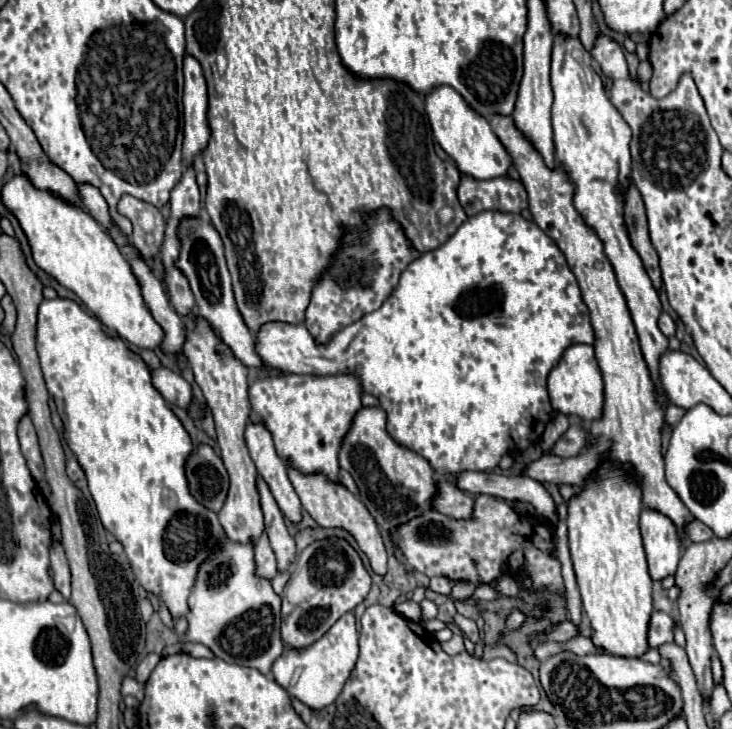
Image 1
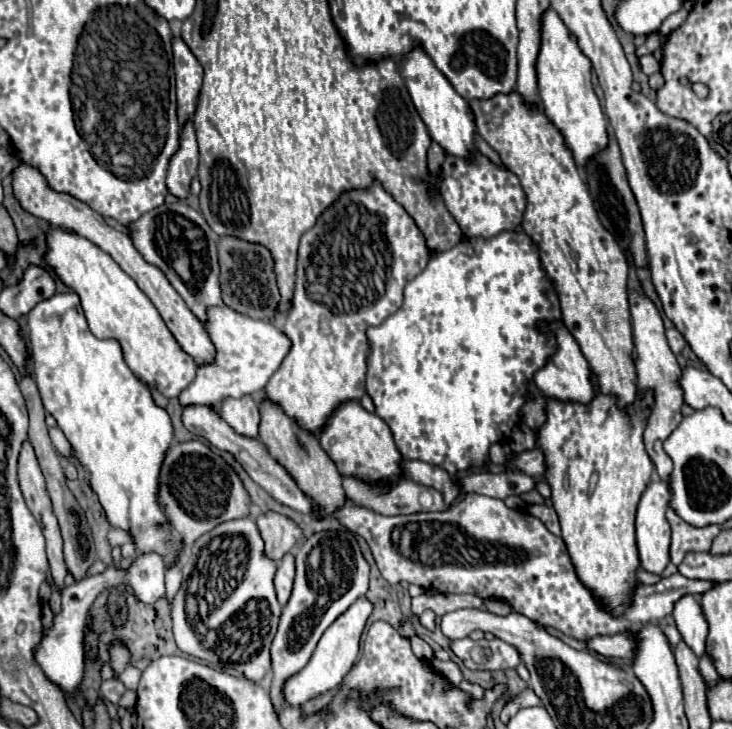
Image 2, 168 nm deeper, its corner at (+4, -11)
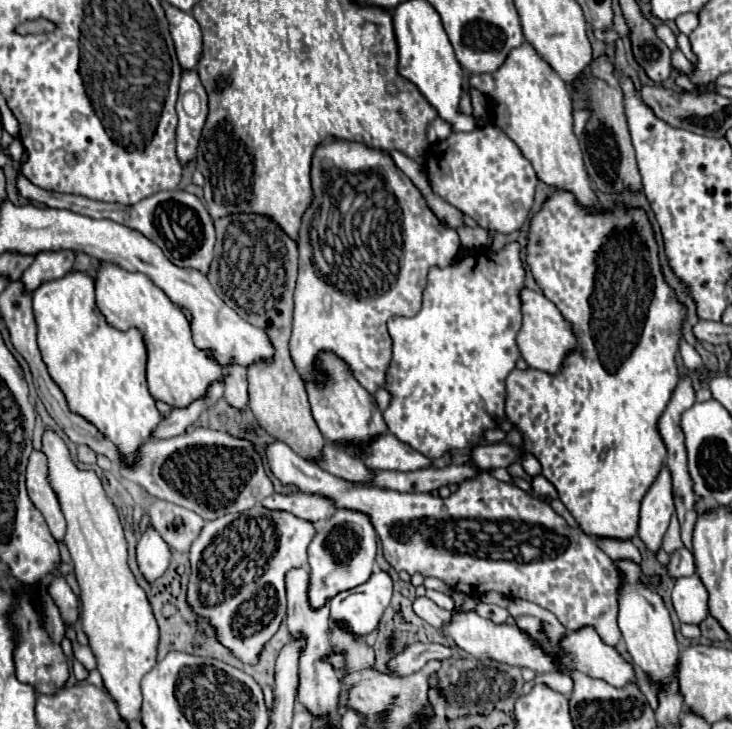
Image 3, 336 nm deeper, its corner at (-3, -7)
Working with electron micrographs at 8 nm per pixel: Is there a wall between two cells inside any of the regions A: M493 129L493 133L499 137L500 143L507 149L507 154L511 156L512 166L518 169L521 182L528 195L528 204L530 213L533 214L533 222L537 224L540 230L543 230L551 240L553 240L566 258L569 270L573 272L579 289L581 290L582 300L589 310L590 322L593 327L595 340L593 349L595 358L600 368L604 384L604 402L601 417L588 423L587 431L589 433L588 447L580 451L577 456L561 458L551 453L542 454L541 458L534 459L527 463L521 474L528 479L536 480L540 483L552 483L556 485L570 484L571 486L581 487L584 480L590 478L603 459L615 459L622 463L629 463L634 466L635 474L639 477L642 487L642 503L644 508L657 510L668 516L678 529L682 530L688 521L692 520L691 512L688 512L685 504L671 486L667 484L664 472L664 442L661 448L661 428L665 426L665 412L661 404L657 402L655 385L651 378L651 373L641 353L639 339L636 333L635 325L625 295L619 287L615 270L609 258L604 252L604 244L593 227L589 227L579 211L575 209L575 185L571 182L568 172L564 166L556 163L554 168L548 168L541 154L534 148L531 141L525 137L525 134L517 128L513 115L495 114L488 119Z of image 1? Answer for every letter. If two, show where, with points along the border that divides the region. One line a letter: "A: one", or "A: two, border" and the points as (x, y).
A: one

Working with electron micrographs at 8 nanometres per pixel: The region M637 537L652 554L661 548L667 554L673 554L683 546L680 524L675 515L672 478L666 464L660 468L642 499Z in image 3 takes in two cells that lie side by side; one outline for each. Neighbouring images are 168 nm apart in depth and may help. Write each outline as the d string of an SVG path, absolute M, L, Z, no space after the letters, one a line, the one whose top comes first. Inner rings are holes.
M663 464L656 480L644 495L639 514L637 537L655 554L662 548L662 538L675 514L670 470Z
M673 514L670 519L669 527L662 538L662 548L667 554L673 554L674 551L682 548L681 531L678 517Z

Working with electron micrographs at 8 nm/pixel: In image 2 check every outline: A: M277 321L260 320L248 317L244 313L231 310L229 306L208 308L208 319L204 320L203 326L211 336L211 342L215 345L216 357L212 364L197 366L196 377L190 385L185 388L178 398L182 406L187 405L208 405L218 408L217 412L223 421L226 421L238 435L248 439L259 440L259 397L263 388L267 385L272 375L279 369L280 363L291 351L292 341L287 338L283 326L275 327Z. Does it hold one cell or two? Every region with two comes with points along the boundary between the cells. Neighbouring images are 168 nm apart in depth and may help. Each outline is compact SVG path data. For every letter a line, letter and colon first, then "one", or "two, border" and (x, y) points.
A: two, border (257, 397), (249, 394), (244, 394), (238, 398), (226, 397), (219, 404), (218, 408)

